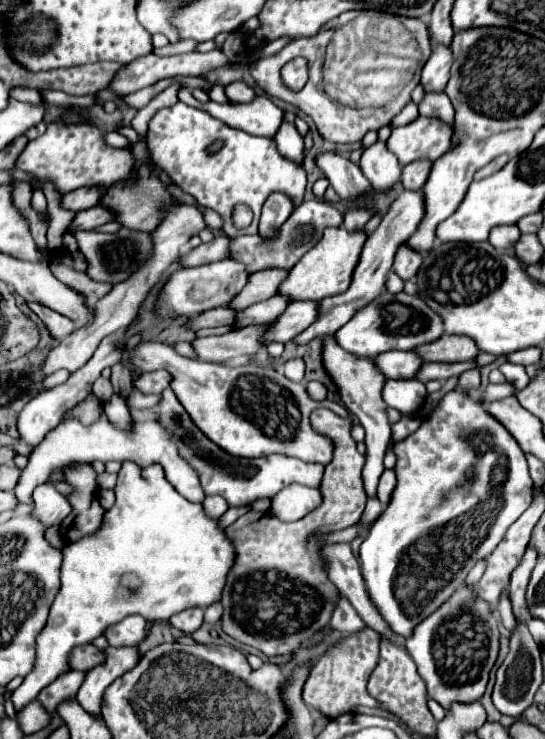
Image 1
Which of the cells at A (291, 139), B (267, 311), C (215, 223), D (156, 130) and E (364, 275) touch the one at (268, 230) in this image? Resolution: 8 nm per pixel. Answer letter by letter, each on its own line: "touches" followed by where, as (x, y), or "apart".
A: apart
B: apart
C: apart
D: touches (264, 203)
E: apart

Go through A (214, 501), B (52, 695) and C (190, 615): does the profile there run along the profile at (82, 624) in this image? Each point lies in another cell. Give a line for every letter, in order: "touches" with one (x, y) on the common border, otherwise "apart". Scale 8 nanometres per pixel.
A: touches (207, 514)
B: touches (52, 681)
C: touches (186, 609)

